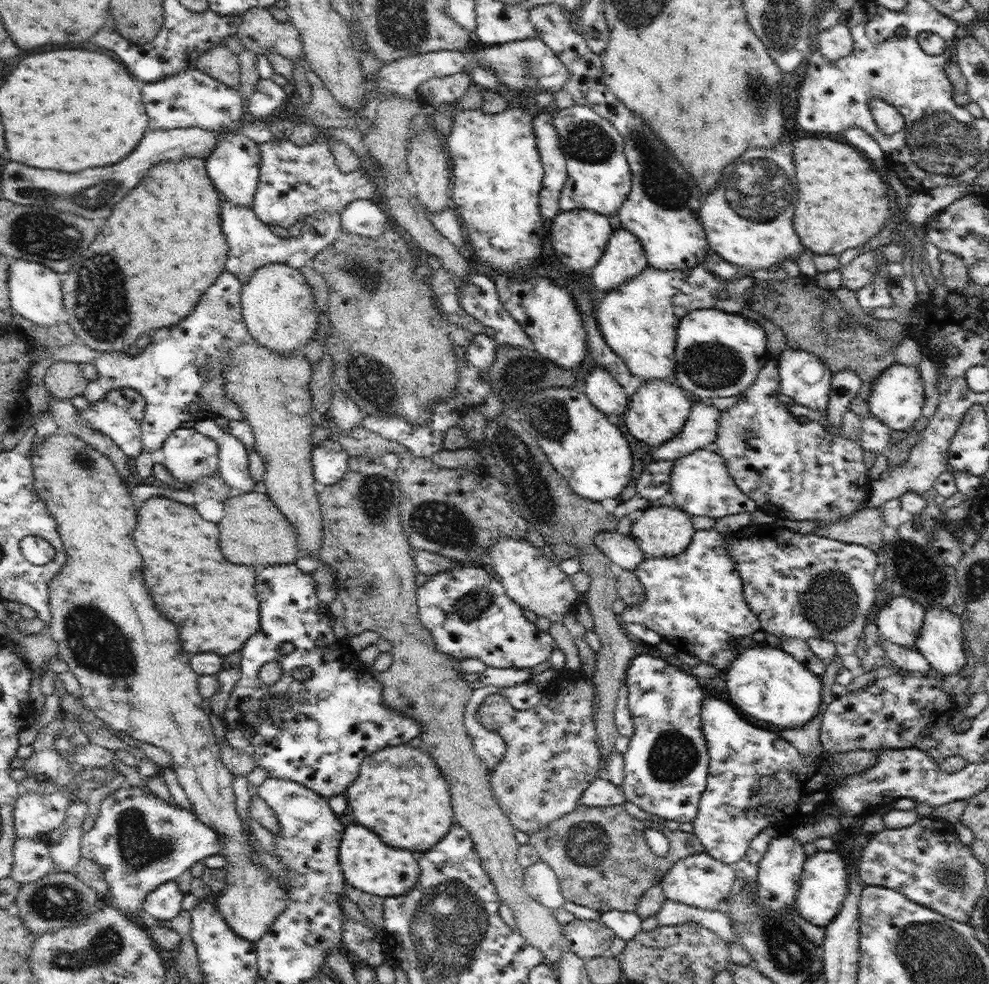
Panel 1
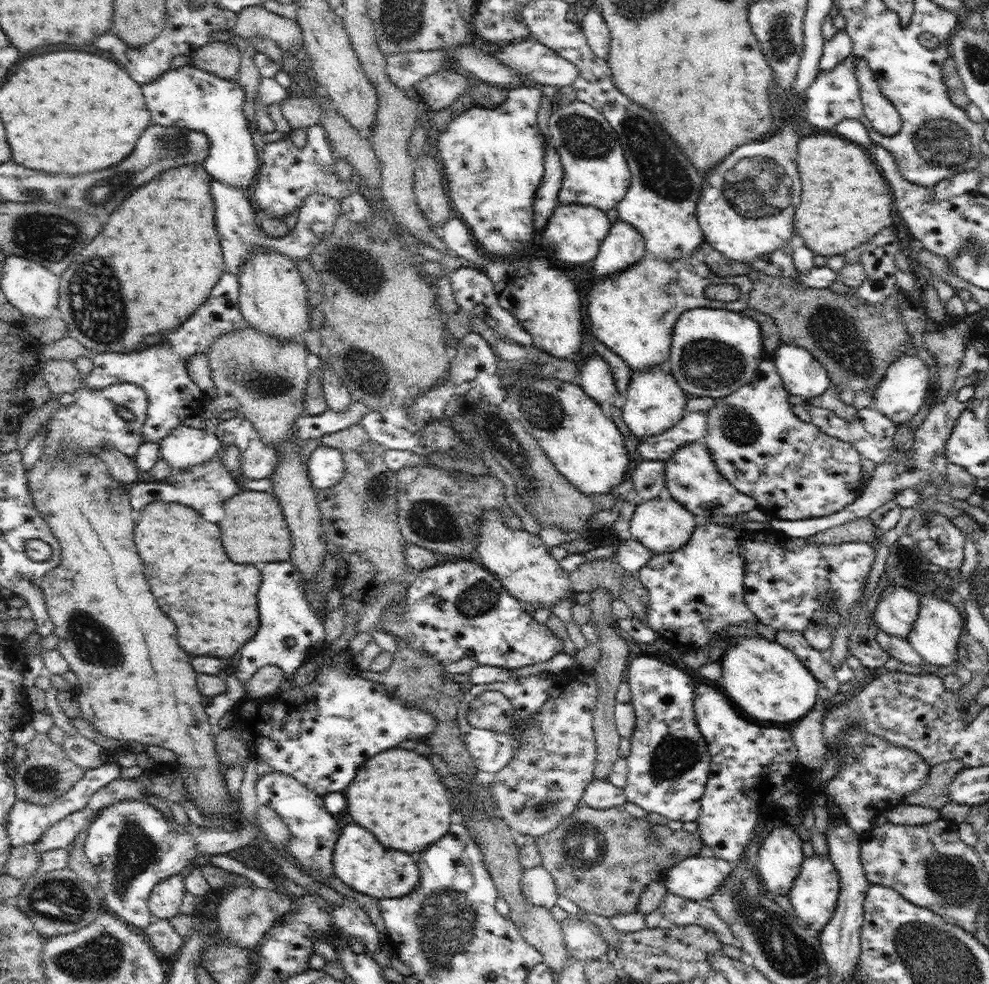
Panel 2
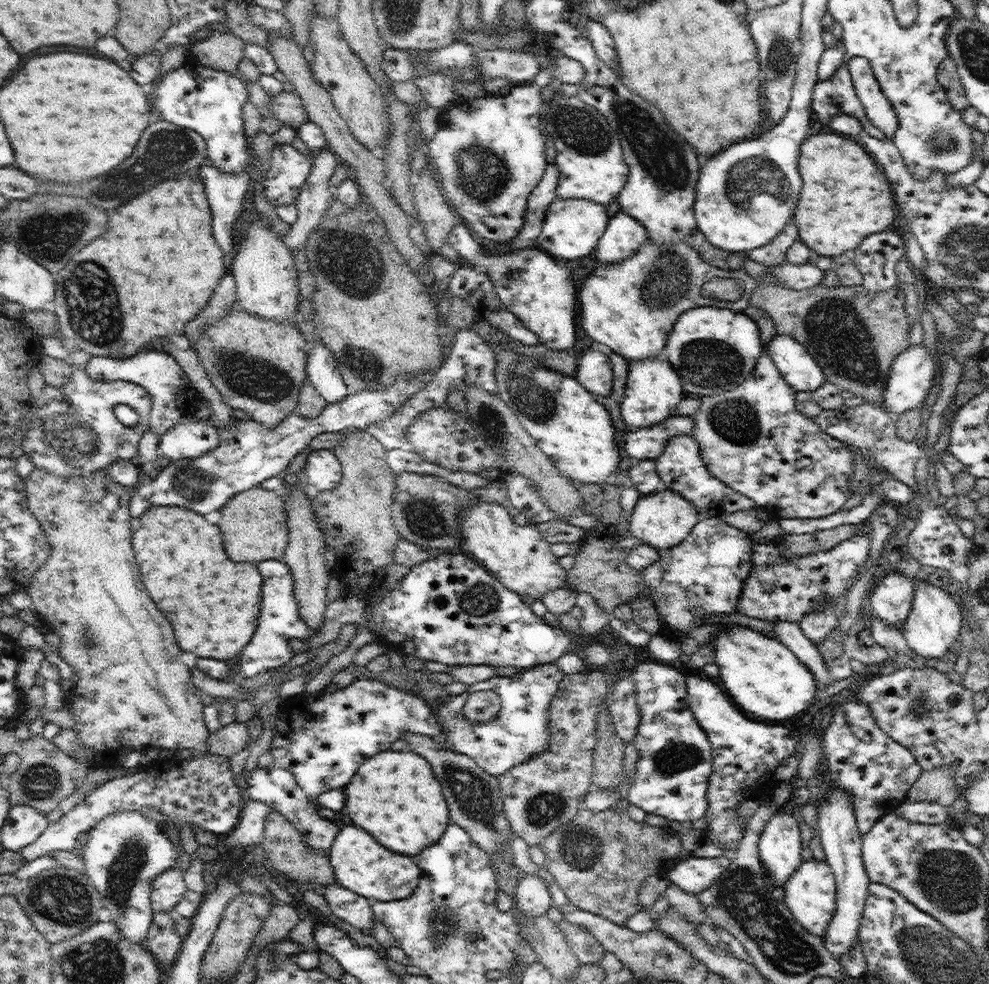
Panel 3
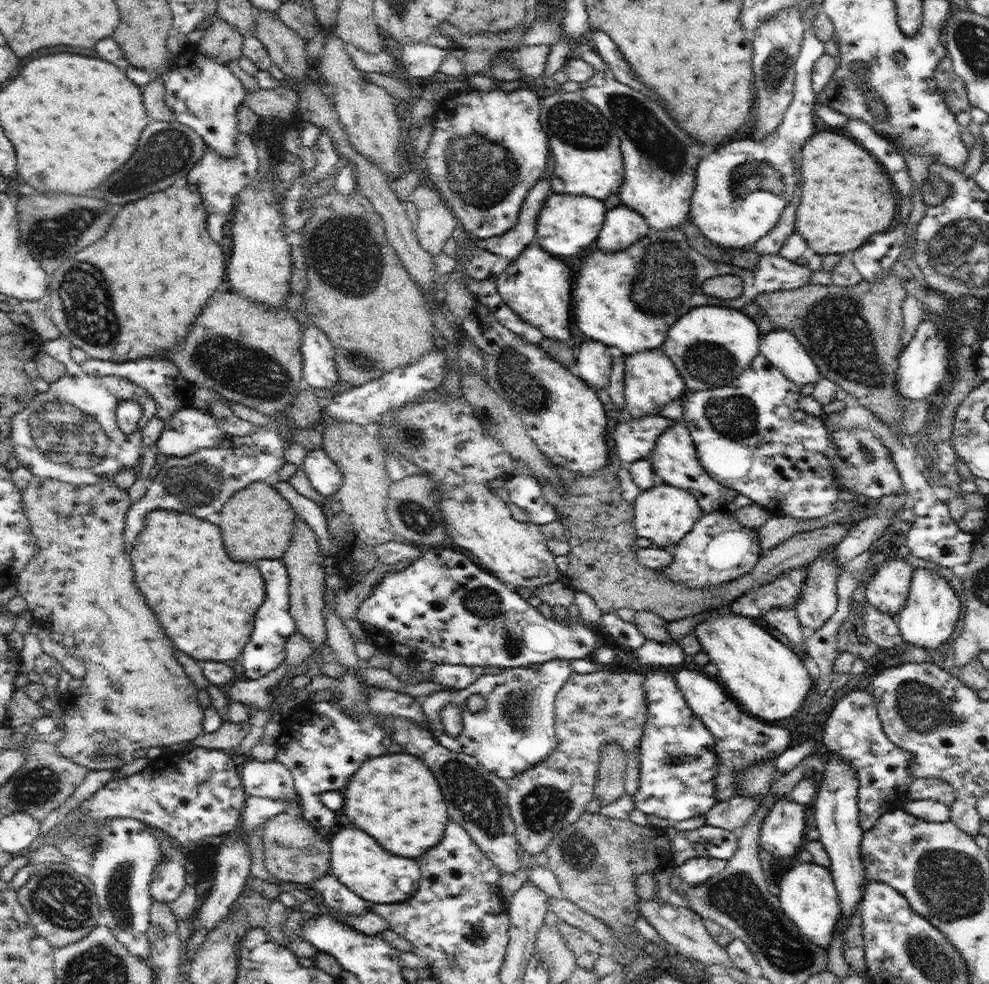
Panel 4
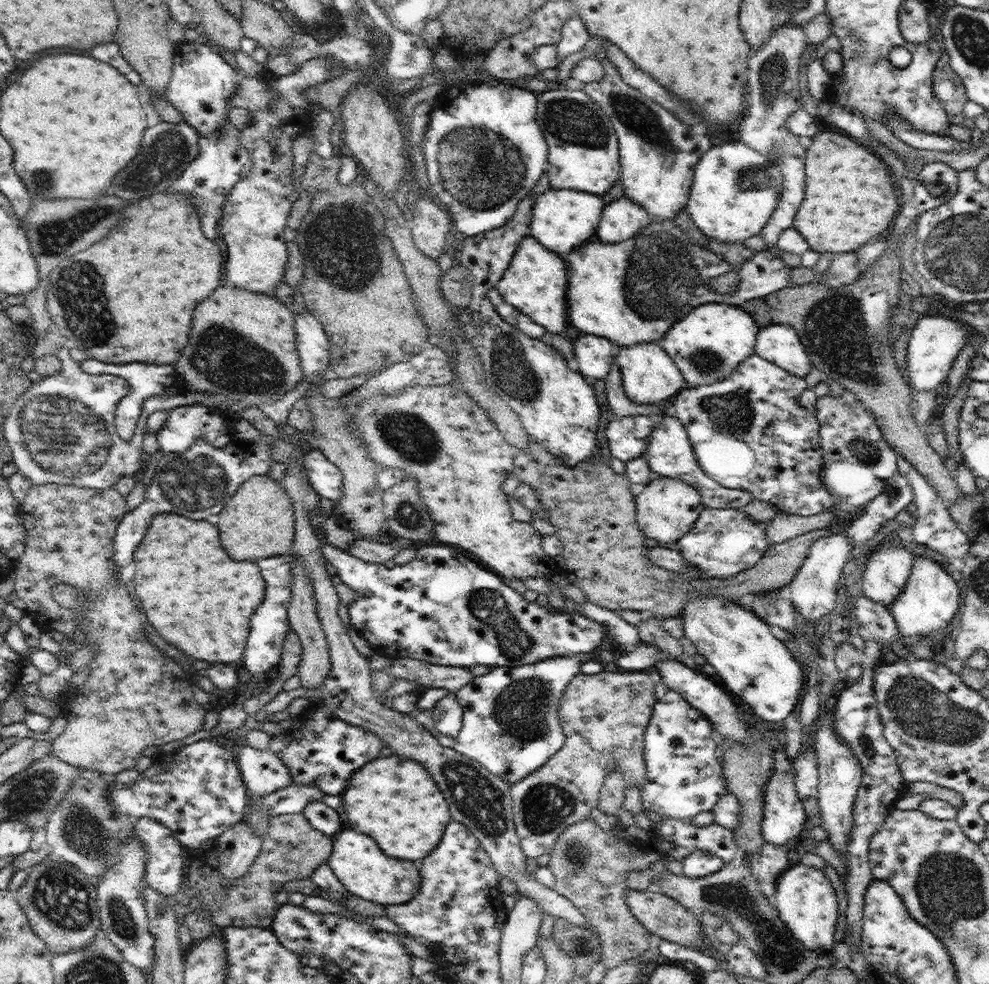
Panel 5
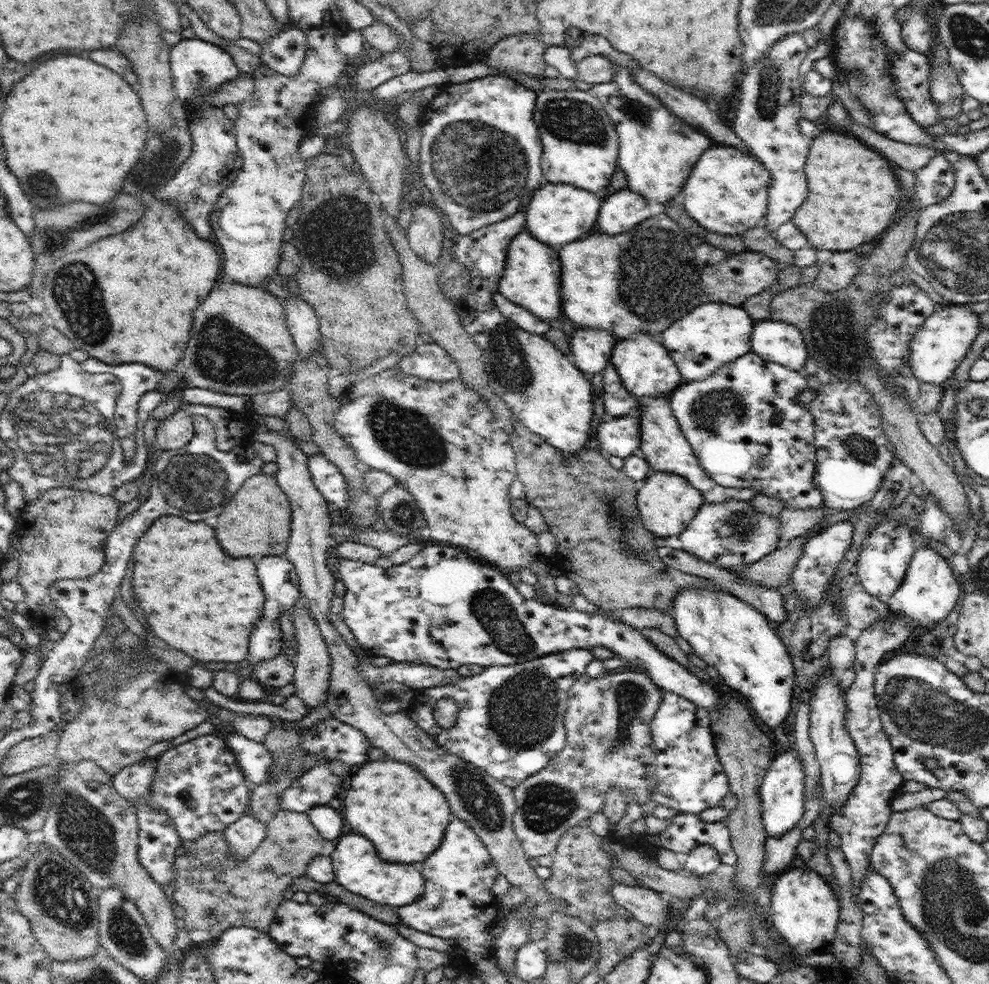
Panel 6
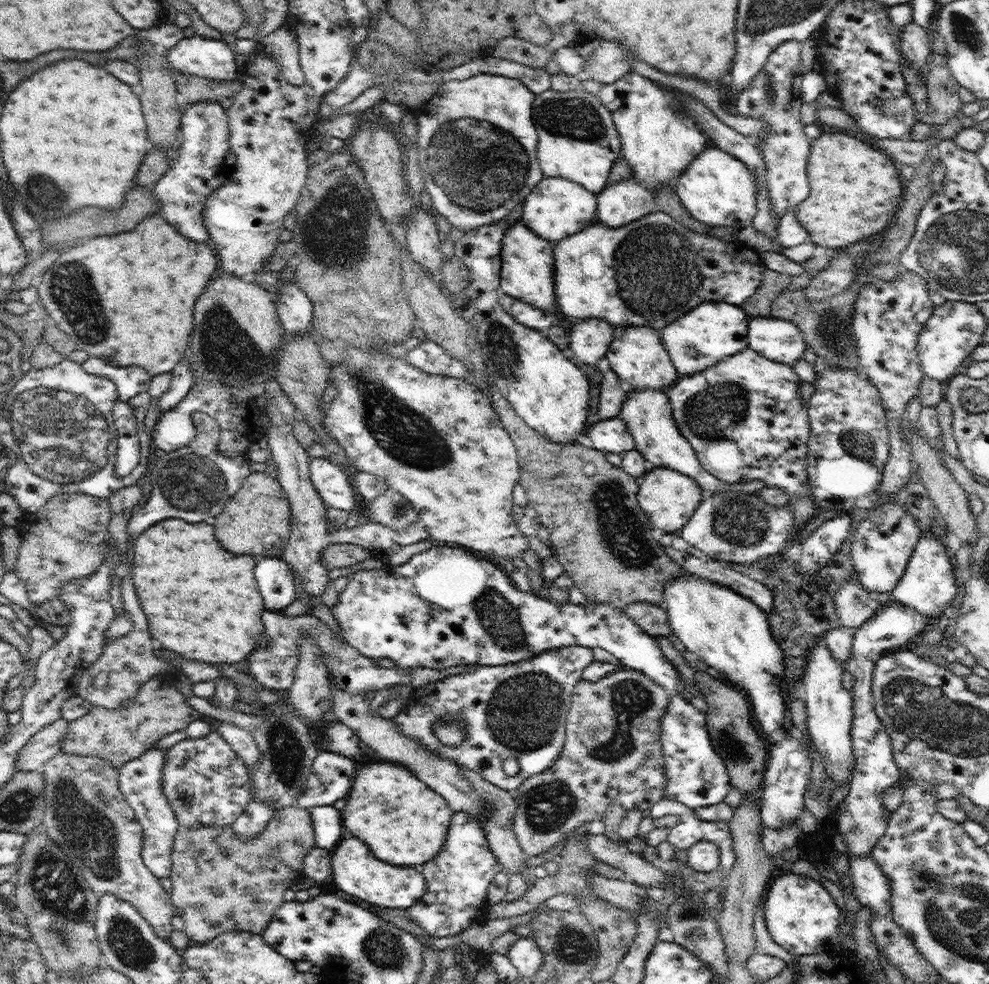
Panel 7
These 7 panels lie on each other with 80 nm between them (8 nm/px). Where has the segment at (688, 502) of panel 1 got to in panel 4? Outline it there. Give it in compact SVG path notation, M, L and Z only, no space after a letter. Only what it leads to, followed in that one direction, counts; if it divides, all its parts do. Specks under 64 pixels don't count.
M680 420L675 421L672 426L668 427L668 430L665 430L664 434L657 438L655 449L649 460L655 474L658 474L664 483L691 492L705 514L716 511L733 512L753 503L753 500L750 500L747 496L720 484L716 479L708 476L708 473L699 462L689 430Z

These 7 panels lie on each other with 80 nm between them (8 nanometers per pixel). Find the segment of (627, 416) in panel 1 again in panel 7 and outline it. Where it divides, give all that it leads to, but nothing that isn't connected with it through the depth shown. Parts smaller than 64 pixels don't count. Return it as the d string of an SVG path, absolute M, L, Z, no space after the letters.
M627 326L617 330L605 357L608 358L611 369L623 382L629 384L632 390L667 390L680 378L668 351L662 344L660 332L649 326Z

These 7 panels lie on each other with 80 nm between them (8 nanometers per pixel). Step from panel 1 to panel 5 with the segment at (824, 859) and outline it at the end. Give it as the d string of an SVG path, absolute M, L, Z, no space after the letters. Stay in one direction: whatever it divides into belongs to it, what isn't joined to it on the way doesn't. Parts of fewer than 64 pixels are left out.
M793 862L780 876L773 902L780 918L798 942L804 943L818 954L825 955L835 948L834 932L838 918L838 902L834 886L824 872L818 869Z

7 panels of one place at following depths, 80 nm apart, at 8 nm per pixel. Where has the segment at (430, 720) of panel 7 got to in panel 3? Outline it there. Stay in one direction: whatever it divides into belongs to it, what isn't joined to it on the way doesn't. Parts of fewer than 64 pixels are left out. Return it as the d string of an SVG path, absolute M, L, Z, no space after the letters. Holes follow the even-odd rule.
M554 662L531 667L520 674L516 672L510 677L496 676L484 682L468 685L464 693L449 696L445 704L434 710L440 723L441 735L450 740L450 750L469 756L488 774L500 778L513 766L539 755L539 752L550 744L549 708L563 677L564 673ZM488 689L496 691L502 699L499 715L492 722L470 722L463 715L463 706L469 694Z

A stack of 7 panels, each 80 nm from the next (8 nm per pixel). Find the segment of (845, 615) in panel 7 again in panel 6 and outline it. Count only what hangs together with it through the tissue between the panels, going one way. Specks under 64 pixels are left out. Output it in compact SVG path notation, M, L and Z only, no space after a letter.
M861 588L856 589L844 601L844 614L846 614L851 631L848 636L855 640L870 625L880 623L886 617L890 617L890 612L887 603L881 602Z

